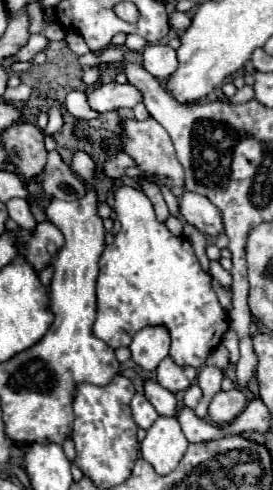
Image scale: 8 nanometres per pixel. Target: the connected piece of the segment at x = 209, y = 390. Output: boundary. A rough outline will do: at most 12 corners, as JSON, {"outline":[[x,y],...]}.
{"outline":[[215,366],[199,370],[197,384],[203,398],[193,410],[207,418],[211,398],[221,390],[223,374]]}

